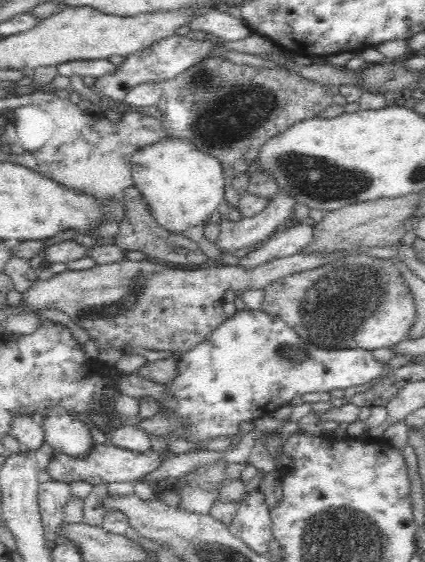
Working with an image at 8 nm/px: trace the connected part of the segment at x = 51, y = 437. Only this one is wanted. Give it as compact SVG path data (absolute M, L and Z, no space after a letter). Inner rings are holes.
M61 409L52 411L43 419L45 440L56 450L81 460L96 446L92 427L85 421L67 415Z

